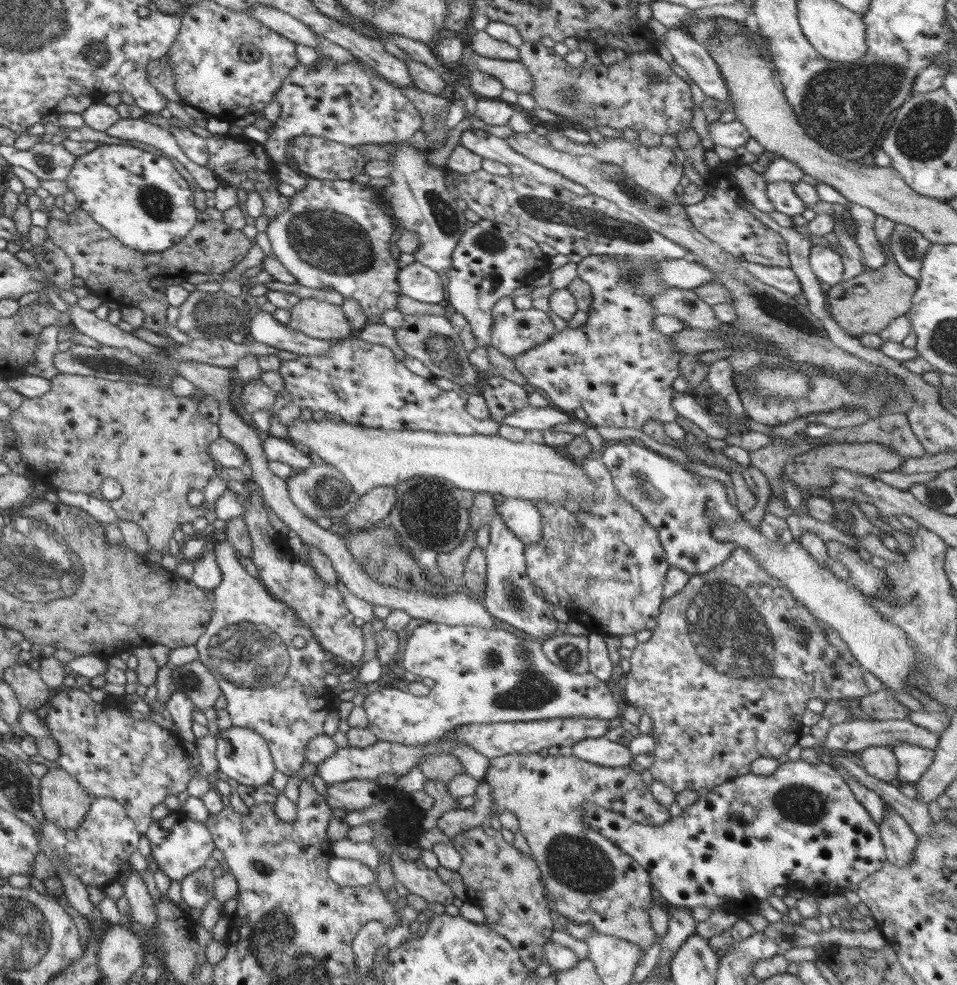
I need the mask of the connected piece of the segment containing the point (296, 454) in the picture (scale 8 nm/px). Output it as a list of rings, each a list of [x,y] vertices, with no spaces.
[[[266,434],[262,437],[262,448],[265,458],[270,461],[290,465],[294,472],[307,469],[317,463],[313,456],[306,454],[298,446],[284,439]]]

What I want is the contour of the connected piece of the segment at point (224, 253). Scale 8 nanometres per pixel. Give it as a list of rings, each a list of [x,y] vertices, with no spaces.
[[[79,207],[68,214],[68,220],[50,217],[45,227],[48,239],[52,240],[70,258],[75,276],[82,277],[85,286],[100,300],[112,307],[135,307],[145,313],[141,328],[166,335],[163,330],[168,306],[162,306],[162,296],[150,292],[150,282],[158,275],[188,276],[198,274],[228,273],[241,262],[253,244],[241,231],[231,230],[223,224],[223,214],[216,208],[198,212],[190,233],[177,244],[160,253],[144,253],[127,248],[105,228],[99,226]]]

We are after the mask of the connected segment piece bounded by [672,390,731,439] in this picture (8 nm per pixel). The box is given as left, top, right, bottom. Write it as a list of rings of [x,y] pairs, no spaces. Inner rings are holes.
[[[674,390],[674,393],[672,393],[672,406],[674,406],[674,410],[678,412],[678,415],[684,416],[684,418],[688,418],[688,420],[697,424],[708,437],[724,439],[730,436],[731,429],[718,426],[710,418],[709,413],[704,411],[704,408],[696,402],[696,398],[690,392],[677,392]]]

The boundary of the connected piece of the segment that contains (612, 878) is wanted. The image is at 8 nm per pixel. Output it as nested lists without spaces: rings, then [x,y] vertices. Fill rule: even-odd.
[[[530,752],[530,754],[508,754],[504,756],[499,756],[490,759],[489,767],[487,768],[484,781],[490,786],[491,796],[493,797],[492,806],[492,818],[496,818],[499,814],[502,814],[504,810],[512,812],[514,816],[518,819],[520,834],[526,838],[526,842],[531,850],[531,857],[536,862],[544,881],[544,887],[546,887],[546,904],[549,905],[550,910],[557,910],[562,916],[566,917],[570,922],[575,924],[590,924],[595,932],[600,932],[601,934],[606,934],[608,936],[616,936],[618,939],[624,939],[634,946],[638,946],[640,950],[647,951],[654,941],[657,939],[657,935],[651,928],[650,914],[648,914],[648,907],[658,901],[658,897],[654,891],[651,884],[650,874],[640,866],[632,856],[626,854],[621,848],[618,848],[614,842],[604,838],[602,834],[598,834],[596,830],[592,830],[590,826],[586,828],[586,824],[582,822],[582,815],[584,815],[584,810],[582,810],[582,804],[586,802],[592,802],[593,804],[600,805],[602,808],[606,808],[612,812],[620,813],[623,817],[628,817],[630,820],[645,825],[662,825],[666,824],[666,821],[670,818],[668,813],[668,808],[662,804],[659,804],[651,794],[648,786],[643,782],[640,777],[640,773],[633,770],[630,766],[624,768],[610,768],[600,766],[598,764],[586,762],[578,758],[578,756],[563,756],[556,755],[543,757],[539,753]]]

